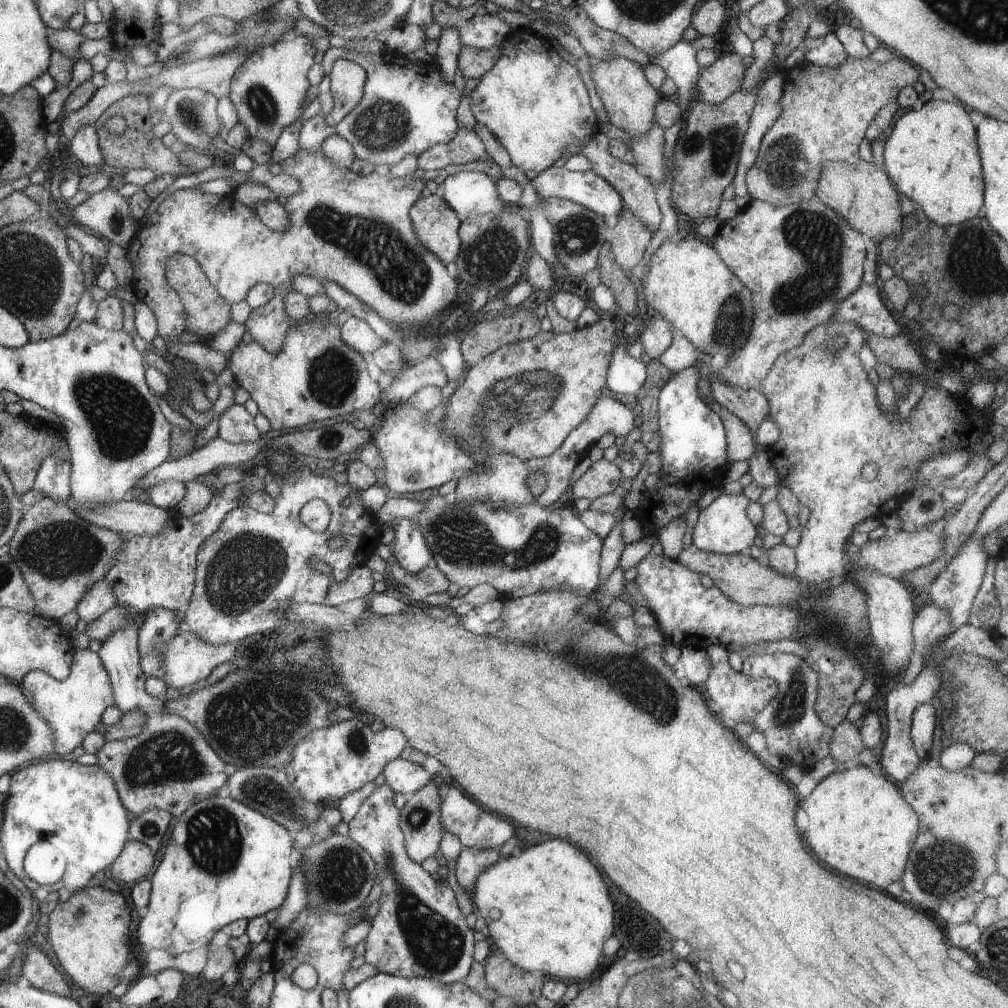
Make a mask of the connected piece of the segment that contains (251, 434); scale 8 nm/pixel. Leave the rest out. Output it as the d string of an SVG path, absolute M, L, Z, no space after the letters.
M235 403L219 416L218 436L229 443L251 443L260 439L260 430L244 405Z

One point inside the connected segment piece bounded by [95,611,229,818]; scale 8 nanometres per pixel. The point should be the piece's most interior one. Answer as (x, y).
(168, 766)

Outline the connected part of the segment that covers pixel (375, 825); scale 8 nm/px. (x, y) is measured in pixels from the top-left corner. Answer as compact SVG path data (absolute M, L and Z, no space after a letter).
M386 783L376 786L349 822L349 837L368 851L375 862L376 877L382 880L380 910L373 918L372 927L365 938L366 963L375 966L380 973L402 977L433 978L444 984L459 983L470 972L472 963L475 961L474 930L468 927L454 891L442 882L436 881L421 865L410 858L405 845L405 836L400 828L400 809L396 808L394 797L395 792Z

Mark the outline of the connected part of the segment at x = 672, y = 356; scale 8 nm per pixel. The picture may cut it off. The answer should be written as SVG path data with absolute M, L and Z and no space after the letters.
M673 331L673 343L658 359L672 372L680 373L688 367L694 367L702 353L685 336Z

